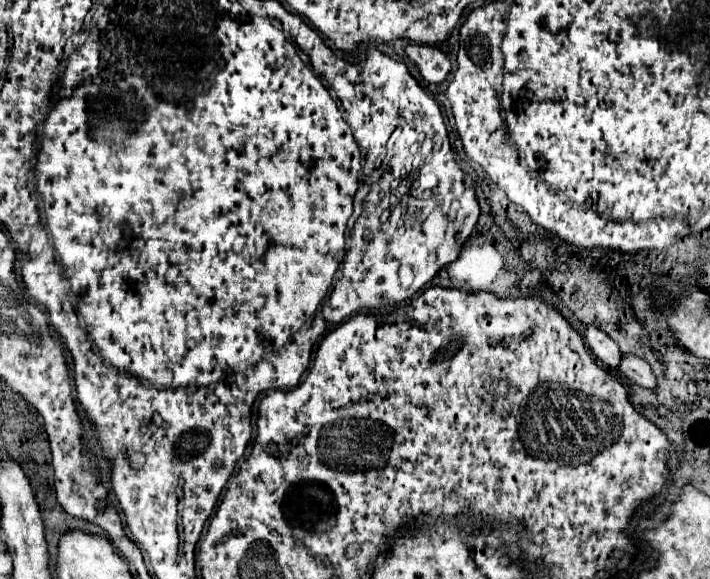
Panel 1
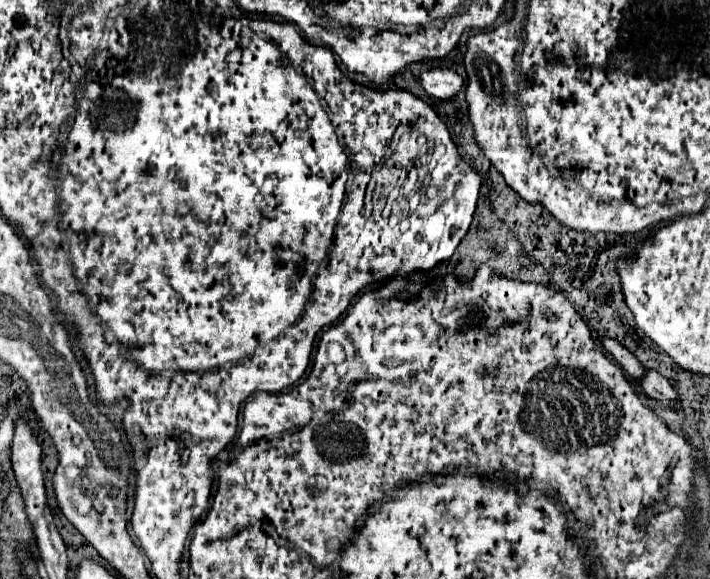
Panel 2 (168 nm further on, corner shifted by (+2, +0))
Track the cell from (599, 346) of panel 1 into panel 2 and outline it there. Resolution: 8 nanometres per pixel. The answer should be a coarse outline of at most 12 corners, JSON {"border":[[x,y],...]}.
{"border":[[602,339],[602,345],[632,379],[646,369],[624,345]]}

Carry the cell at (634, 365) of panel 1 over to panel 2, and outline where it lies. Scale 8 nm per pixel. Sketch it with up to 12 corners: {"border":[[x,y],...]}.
{"border":[[654,369],[642,379],[646,395],[658,401],[678,399],[664,375]]}

